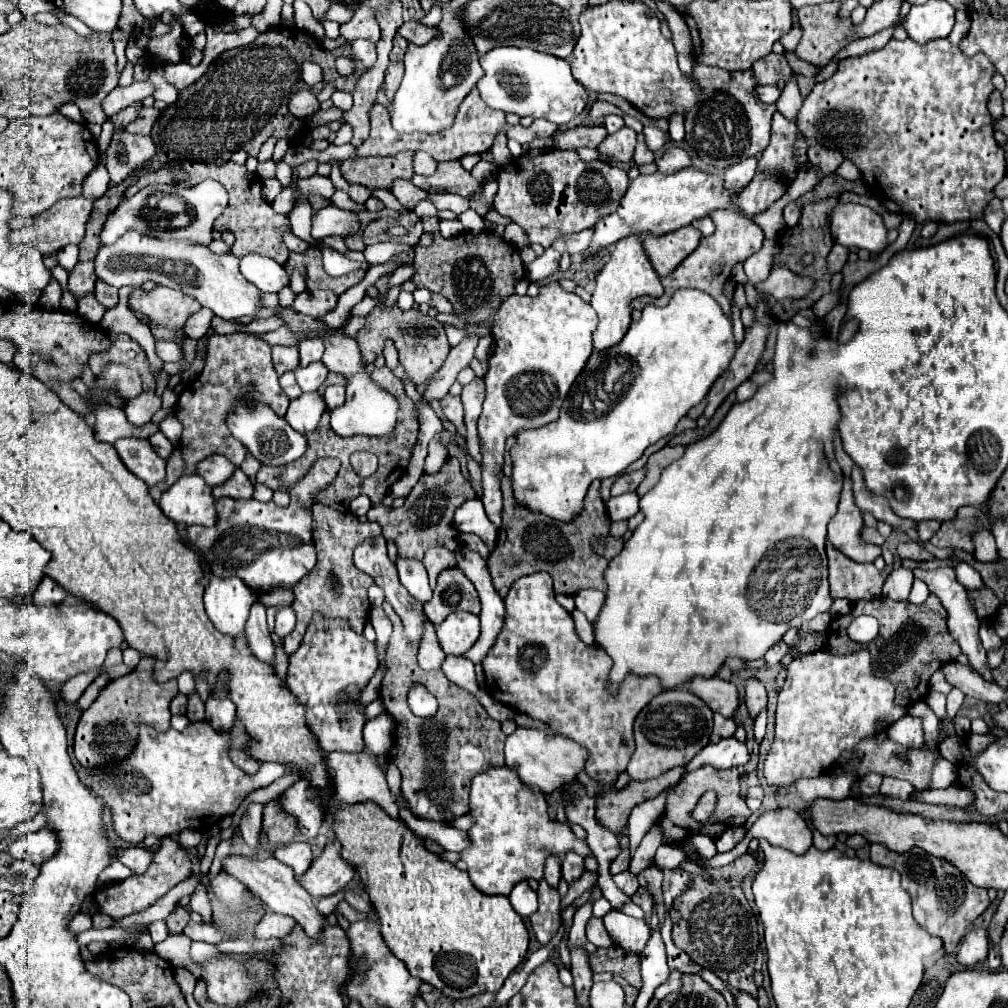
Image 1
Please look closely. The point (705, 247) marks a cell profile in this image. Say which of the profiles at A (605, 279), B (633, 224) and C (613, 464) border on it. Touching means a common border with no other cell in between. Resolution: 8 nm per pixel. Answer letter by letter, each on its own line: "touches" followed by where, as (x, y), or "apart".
A: touches (648, 295)
B: touches (719, 209)
C: touches (694, 288)

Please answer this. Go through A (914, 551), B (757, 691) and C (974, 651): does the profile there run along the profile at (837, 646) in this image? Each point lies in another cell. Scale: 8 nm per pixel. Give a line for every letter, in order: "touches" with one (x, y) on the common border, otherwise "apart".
A: apart
B: apart
C: touches (957, 643)

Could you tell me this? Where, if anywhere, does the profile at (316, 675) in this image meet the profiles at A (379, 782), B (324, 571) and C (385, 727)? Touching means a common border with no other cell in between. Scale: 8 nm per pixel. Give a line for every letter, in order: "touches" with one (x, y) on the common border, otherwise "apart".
A: touches (345, 751)
B: touches (325, 617)
C: touches (362, 735)

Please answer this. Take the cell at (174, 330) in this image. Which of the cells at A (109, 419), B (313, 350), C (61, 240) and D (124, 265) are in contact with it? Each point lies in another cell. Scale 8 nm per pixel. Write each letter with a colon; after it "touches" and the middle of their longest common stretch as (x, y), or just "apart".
A: apart
B: apart
C: apart
D: touches (182, 292)

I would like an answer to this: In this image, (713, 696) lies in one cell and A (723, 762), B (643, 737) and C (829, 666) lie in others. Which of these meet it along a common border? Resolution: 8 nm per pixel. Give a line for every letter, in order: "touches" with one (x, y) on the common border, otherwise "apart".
A: apart
B: touches (699, 697)
C: apart

